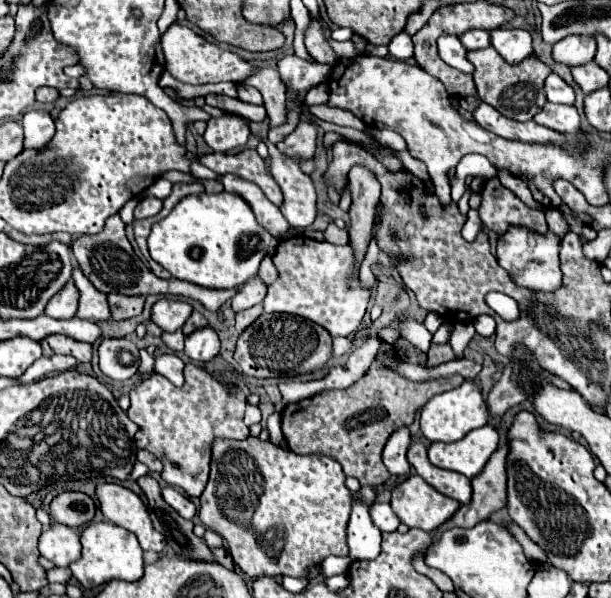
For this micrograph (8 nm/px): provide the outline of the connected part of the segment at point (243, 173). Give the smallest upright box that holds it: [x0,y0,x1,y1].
[198,148,284,206]

